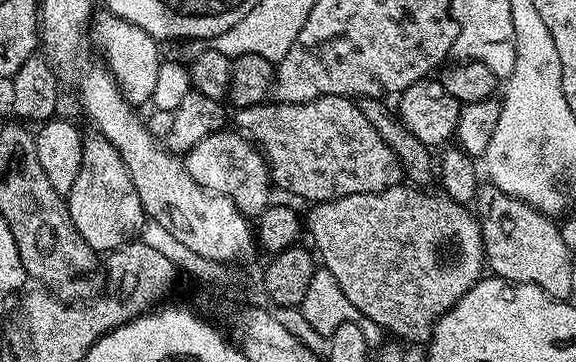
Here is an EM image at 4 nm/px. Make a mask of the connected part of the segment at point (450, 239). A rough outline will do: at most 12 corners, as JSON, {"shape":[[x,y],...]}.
{"shape":[[412,185],[316,203],[358,314],[426,344],[485,271],[472,208]]}

